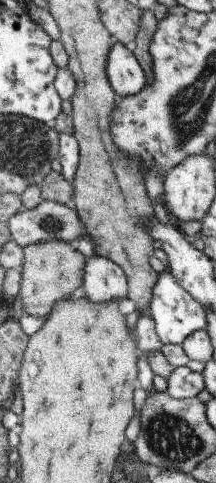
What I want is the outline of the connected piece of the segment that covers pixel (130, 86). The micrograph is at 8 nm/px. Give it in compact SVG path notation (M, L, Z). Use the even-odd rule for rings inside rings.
M114 40L110 49L108 74L120 97L137 95L149 82L134 48Z

